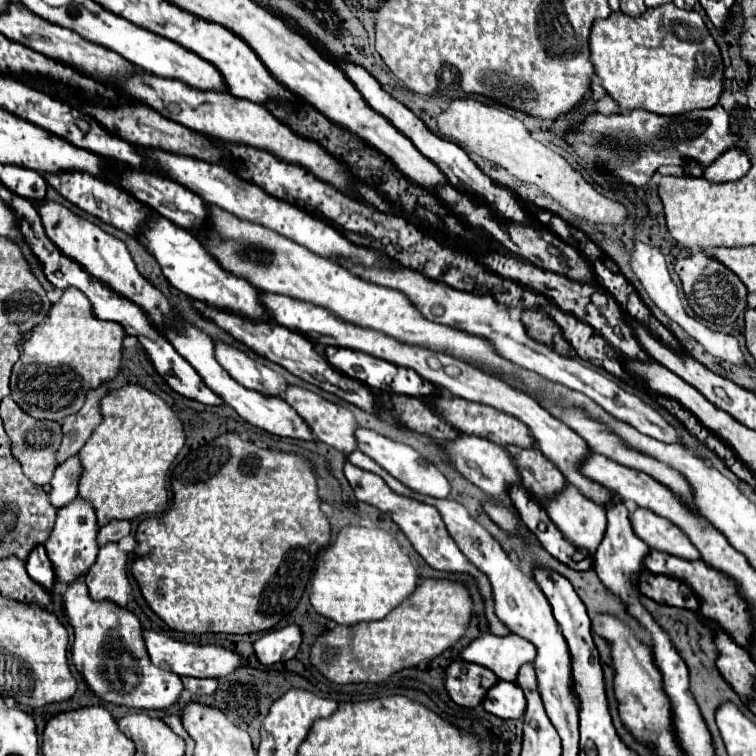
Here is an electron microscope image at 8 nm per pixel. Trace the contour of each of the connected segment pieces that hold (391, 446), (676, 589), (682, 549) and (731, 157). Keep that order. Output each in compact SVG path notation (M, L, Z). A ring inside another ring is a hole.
M363 427L357 429L357 441L359 441L359 449L365 455L369 455L375 463L379 463L387 473L391 473L395 479L399 479L405 487L409 487L417 493L429 495L429 497L437 497L437 499L449 497L451 487L449 487L449 481L443 477L443 473L431 461L427 461L415 449L411 449L409 445L403 445L399 441L391 441L391 439L383 437L371 429L363 429Z
M643 571L637 577L637 589L641 591L641 595L661 605L673 605L673 607L683 607L691 611L699 609L699 599L693 595L693 591L685 583L665 575Z
M637 507L631 515L633 531L651 547L657 551L665 551L671 555L677 555L681 559L699 559L697 547L689 541L689 537L675 527L669 519L655 515L649 509Z
M731 147L723 155L719 155L705 171L705 179L711 183L727 183L741 179L751 167L749 155L737 147Z

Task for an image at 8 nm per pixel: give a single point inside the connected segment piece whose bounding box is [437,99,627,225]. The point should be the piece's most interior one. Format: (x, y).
(489, 130)

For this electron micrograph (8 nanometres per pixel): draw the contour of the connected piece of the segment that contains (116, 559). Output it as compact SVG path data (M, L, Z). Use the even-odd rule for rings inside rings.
M117 545L101 547L97 561L85 575L85 585L93 601L111 601L125 607L131 593L127 579L127 553Z

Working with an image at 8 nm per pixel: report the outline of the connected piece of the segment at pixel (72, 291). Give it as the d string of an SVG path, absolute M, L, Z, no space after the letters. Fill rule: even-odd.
M69 287L63 291L61 299L51 305L47 311L47 317L33 327L25 339L21 341L21 357L13 367L11 375L11 397L13 401L31 417L35 419L51 419L61 421L67 415L77 413L85 403L85 393L91 389L97 389L99 385L115 379L121 365L121 341L125 337L125 331L117 327L117 323L101 323L99 319L93 319L93 313L89 311L89 299L81 295L75 287Z

